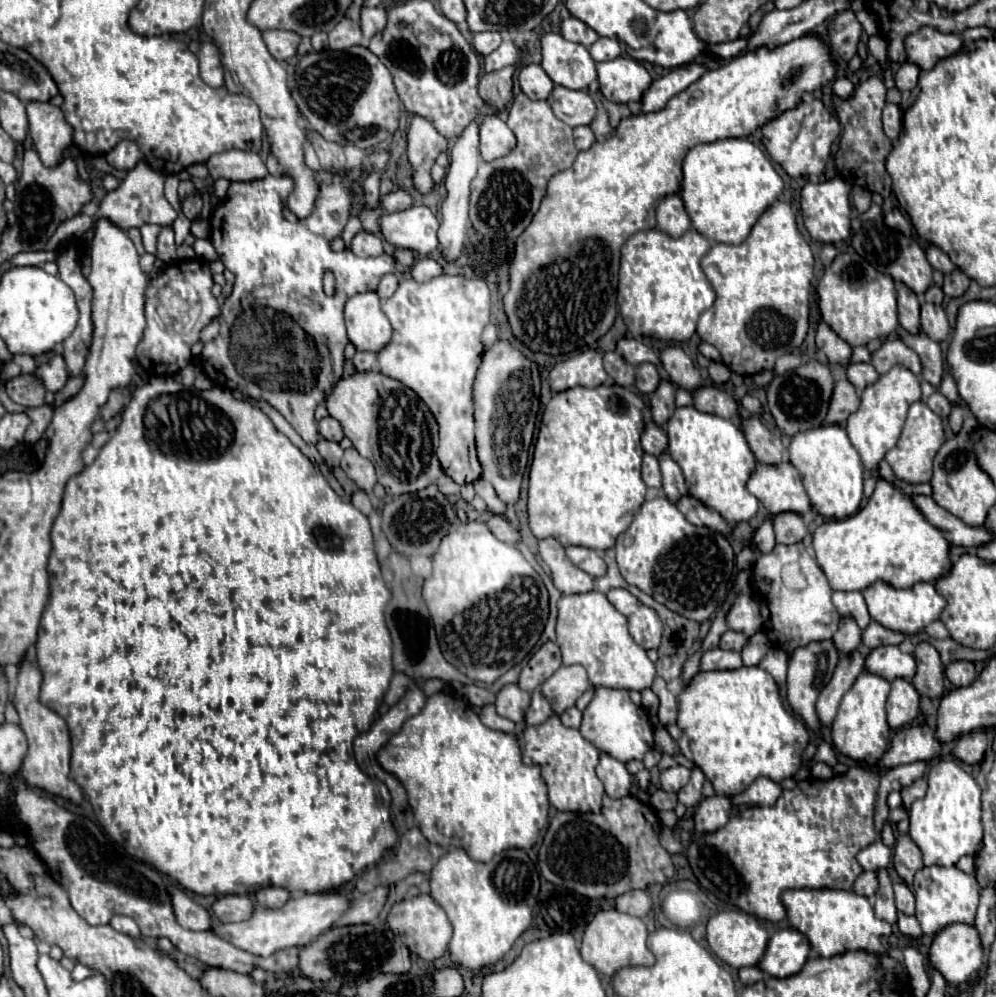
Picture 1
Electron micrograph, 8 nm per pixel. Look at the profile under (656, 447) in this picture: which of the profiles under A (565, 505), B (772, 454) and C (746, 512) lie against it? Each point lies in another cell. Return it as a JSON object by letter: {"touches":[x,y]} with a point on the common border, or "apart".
{"A":{"touches":[640,438]},"B":"apart","C":{"touches":[667,438]}}

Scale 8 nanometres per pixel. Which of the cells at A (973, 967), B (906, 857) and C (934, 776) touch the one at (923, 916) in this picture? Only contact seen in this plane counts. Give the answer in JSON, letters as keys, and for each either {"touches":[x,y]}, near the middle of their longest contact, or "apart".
{"A":{"touches":[953,923]},"B":{"touches":[915,875]},"C":{"touches":[940,865]}}

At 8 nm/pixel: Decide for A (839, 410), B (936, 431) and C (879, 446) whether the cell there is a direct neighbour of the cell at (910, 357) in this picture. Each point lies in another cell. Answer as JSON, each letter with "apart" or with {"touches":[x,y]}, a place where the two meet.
{"A":"apart","B":"apart","C":{"touches":[904,367]}}

